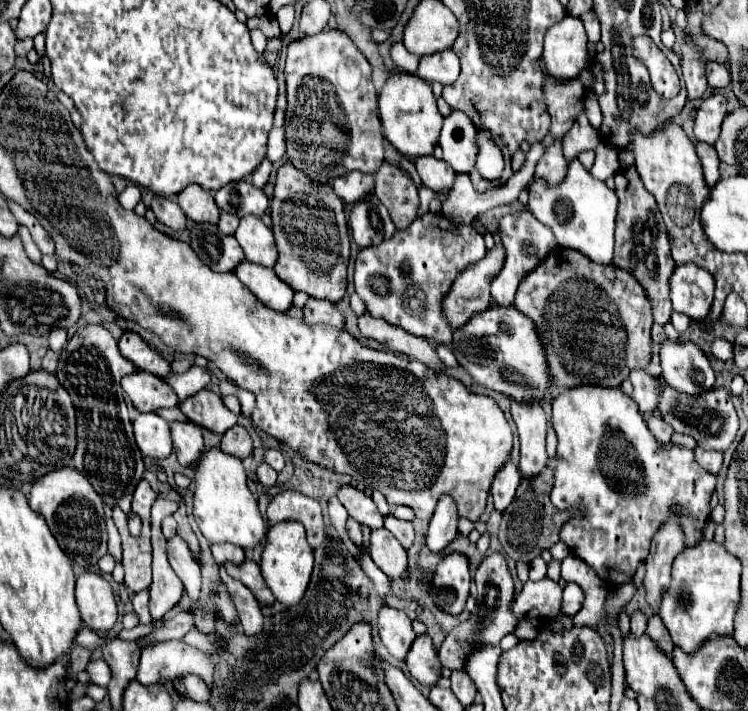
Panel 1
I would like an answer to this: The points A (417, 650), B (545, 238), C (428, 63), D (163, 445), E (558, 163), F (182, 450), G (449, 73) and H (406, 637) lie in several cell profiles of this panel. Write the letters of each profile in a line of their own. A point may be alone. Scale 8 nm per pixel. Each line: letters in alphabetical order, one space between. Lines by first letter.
A
B
C G
D
E
F
H

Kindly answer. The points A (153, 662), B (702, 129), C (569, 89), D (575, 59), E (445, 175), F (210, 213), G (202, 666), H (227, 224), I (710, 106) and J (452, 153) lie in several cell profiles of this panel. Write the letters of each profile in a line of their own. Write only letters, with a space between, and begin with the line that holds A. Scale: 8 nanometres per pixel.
A G
B I
C
D
E
F
H
J

